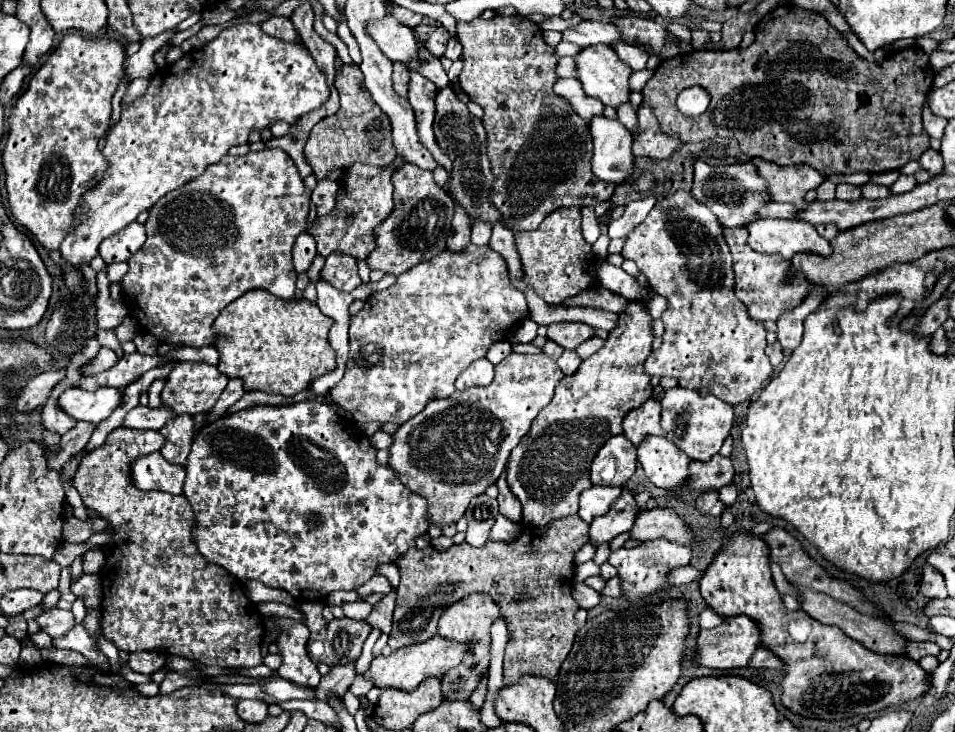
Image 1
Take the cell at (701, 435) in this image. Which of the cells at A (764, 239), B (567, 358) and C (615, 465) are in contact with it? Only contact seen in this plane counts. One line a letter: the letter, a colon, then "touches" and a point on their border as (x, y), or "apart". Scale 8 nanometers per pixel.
A: apart
B: apart
C: apart

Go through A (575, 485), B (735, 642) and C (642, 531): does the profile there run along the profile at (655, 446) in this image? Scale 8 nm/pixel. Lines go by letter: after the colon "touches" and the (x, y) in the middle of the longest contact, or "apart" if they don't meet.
A: apart
B: apart
C: apart

